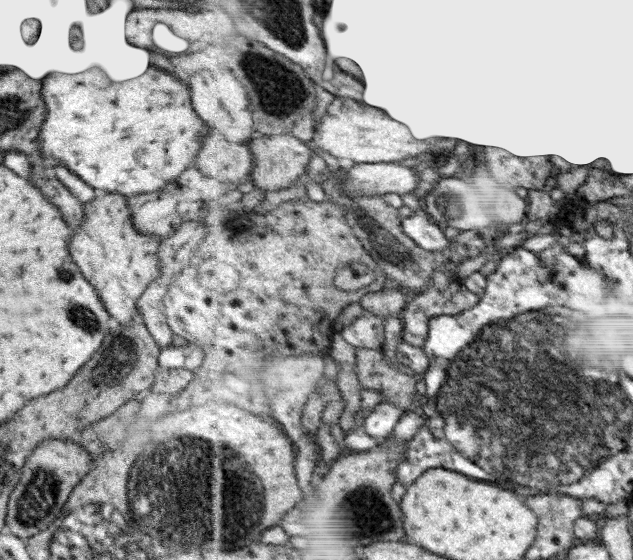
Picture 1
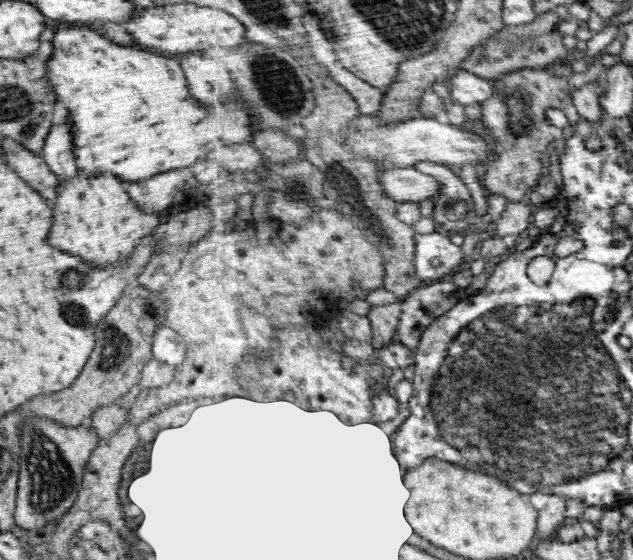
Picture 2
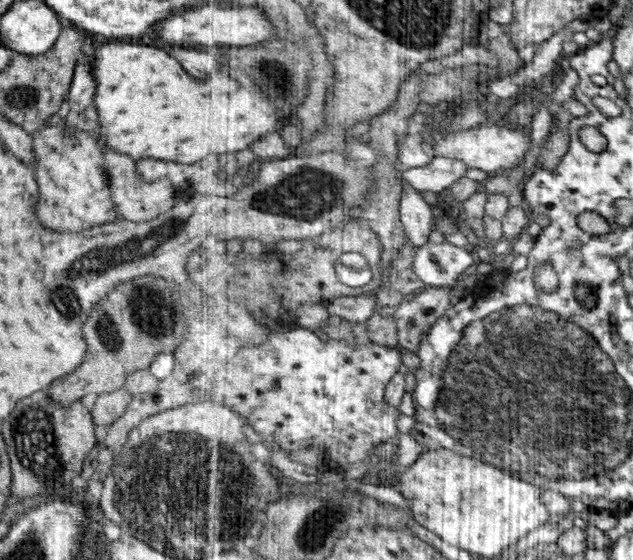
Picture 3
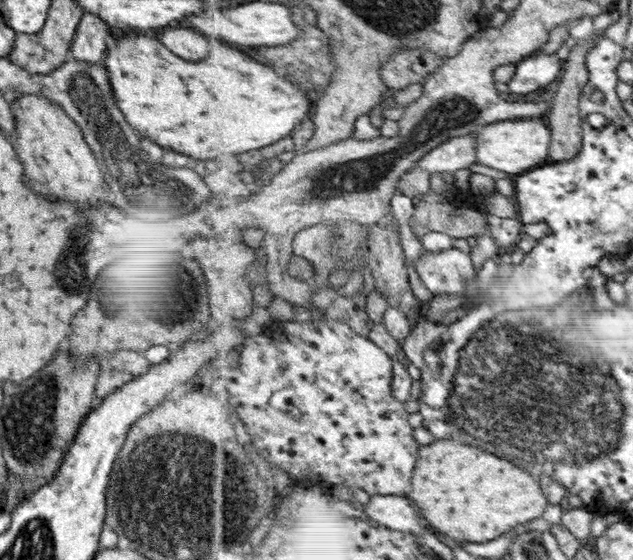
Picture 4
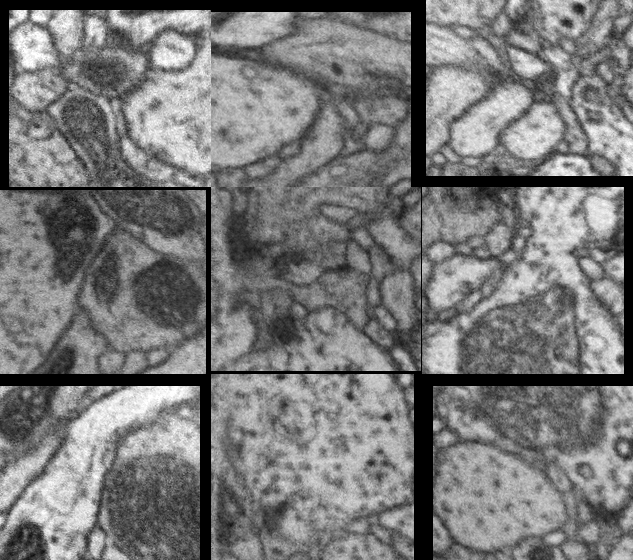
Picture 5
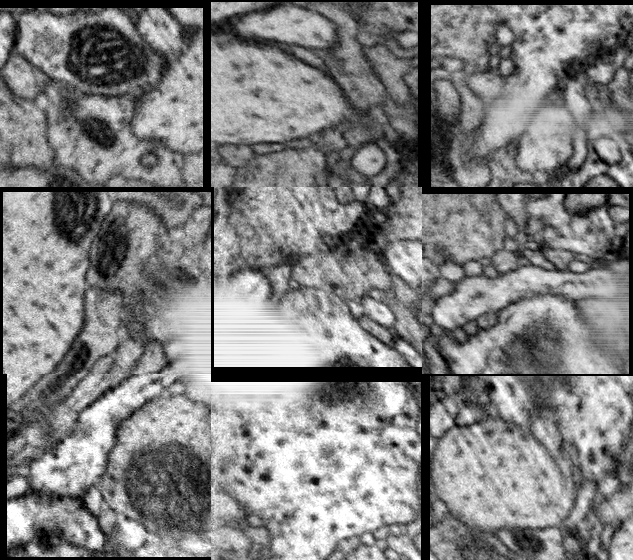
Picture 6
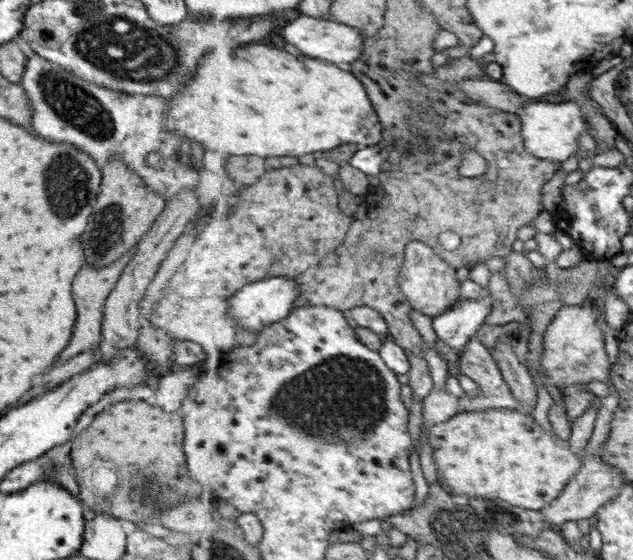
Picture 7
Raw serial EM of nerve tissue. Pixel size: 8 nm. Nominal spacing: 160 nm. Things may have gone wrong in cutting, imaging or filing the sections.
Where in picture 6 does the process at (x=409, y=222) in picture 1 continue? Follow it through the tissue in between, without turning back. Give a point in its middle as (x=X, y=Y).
(x=477, y=295)

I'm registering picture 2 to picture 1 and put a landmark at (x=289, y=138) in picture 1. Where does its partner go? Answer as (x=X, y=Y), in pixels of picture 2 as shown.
(x=289, y=137)

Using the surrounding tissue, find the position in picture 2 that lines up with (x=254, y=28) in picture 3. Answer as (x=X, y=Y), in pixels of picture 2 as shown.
(x=257, y=31)

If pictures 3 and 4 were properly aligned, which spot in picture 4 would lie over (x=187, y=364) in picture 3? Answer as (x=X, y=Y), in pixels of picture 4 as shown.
(x=191, y=353)

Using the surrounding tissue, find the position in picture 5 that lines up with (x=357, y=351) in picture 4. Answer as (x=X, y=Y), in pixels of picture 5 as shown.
(x=357, y=348)

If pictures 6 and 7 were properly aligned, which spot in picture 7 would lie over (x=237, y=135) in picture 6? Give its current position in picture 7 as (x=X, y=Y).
(x=248, y=149)

